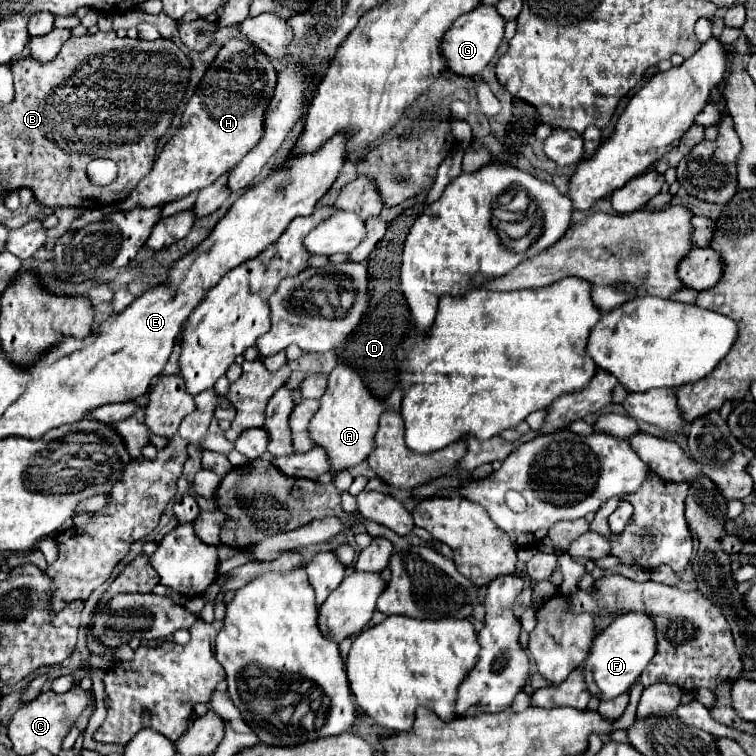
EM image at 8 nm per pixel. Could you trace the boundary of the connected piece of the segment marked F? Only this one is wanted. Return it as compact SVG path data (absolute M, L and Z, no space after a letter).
M626 613L616 617L604 631L596 635L592 641L592 651L588 659L584 661L584 671L592 671L592 679L596 687L588 687L588 693L592 697L598 697L600 701L614 699L630 689L632 683L638 681L644 667L652 661L656 655L656 631L650 615L644 613Z

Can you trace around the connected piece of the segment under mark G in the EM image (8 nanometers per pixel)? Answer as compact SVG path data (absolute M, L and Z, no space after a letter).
M478 5L474 11L458 17L452 23L452 27L446 31L444 43L440 43L442 57L446 61L446 69L460 77L478 75L496 55L496 49L504 37L504 25L506 21L496 13L494 7L488 7L488 5Z

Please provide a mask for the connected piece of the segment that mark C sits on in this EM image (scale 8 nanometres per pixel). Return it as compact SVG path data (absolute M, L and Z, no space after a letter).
M74 687L62 695L56 695L52 691L42 691L32 703L22 705L14 713L14 717L8 725L8 737L12 741L12 749L18 755L30 755L36 749L44 747L50 751L50 755L58 755L62 739L70 733L70 727L76 723L78 715L84 711L84 707L88 703L92 703L92 697L88 693L84 693L80 687Z

